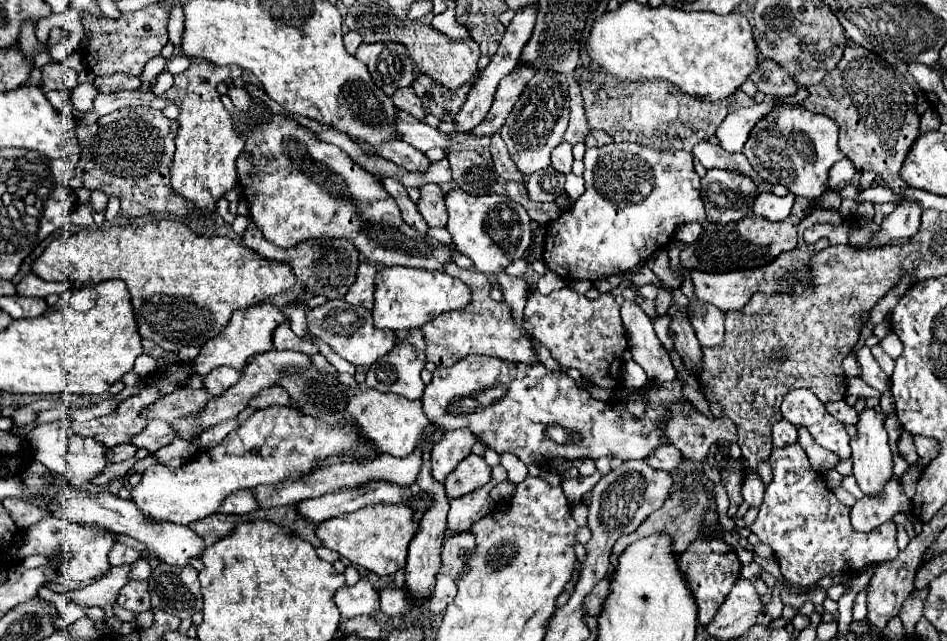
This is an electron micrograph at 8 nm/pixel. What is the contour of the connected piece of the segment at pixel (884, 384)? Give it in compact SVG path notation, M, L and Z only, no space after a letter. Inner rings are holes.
M857 357L861 363L861 379L871 385L877 391L887 391L889 389L889 377L883 373L875 357Z

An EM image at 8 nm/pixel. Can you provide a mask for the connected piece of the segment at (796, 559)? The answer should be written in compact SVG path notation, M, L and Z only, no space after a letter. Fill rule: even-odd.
M793 443L783 449L775 447L771 451L769 463L773 469L773 481L765 487L763 505L759 507L759 515L755 523L751 525L751 531L773 549L779 561L781 573L789 585L793 585L795 589L811 591L811 589L817 589L819 579L831 573L853 573L853 571L859 571L861 567L891 561L897 557L899 549L895 543L895 523L889 521L869 533L857 533L849 523L849 509L837 501L833 491L823 481L821 473L811 469L811 463L799 443Z

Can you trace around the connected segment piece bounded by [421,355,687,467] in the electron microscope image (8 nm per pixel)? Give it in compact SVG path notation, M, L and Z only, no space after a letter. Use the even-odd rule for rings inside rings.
M467 355L465 359L461 359L461 361L455 363L453 367L435 369L435 371L433 371L433 379L431 379L431 383L425 387L423 397L421 397L423 411L425 411L427 419L429 419L433 425L437 425L437 427L441 427L441 429L469 429L469 431L473 431L475 435L481 435L481 441L483 441L487 447L495 449L497 453L513 453L513 455L517 455L525 465L537 463L537 465L541 465L541 467L549 465L551 459L555 459L555 457L563 457L563 459L569 459L569 461L573 461L573 459L593 459L593 461L597 461L599 457L613 457L613 459L621 459L621 461L647 459L647 457L655 451L655 447L661 447L661 445L667 445L667 443L669 443L669 437L665 435L667 419L673 417L673 413L671 413L669 407L675 405L675 403L685 403L685 401L687 401L687 399L683 397L683 381L681 381L681 379L673 379L670 383L653 383L653 385L649 387L649 391L645 393L645 413L643 413L643 417L635 417L635 415L629 413L627 405L625 405L623 409L617 409L617 411L615 411L609 403L593 399L593 397L589 395L589 391L583 389L583 387L579 387L565 371L551 371L551 369L547 369L543 363L527 363L527 365L525 365L525 363L509 363L509 361L503 361L503 359L481 357L481 355ZM551 425L559 425L559 427L567 429L569 439L567 439L565 443L561 443L561 445L555 443L555 441L547 435L547 429L549 429Z

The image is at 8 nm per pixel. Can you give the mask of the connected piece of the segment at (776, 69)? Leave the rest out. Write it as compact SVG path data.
M769 57L759 61L757 69L749 75L749 79L757 85L757 89L761 93L771 95L771 97L779 97L779 99L793 97L799 89L799 85L789 77L789 73Z

